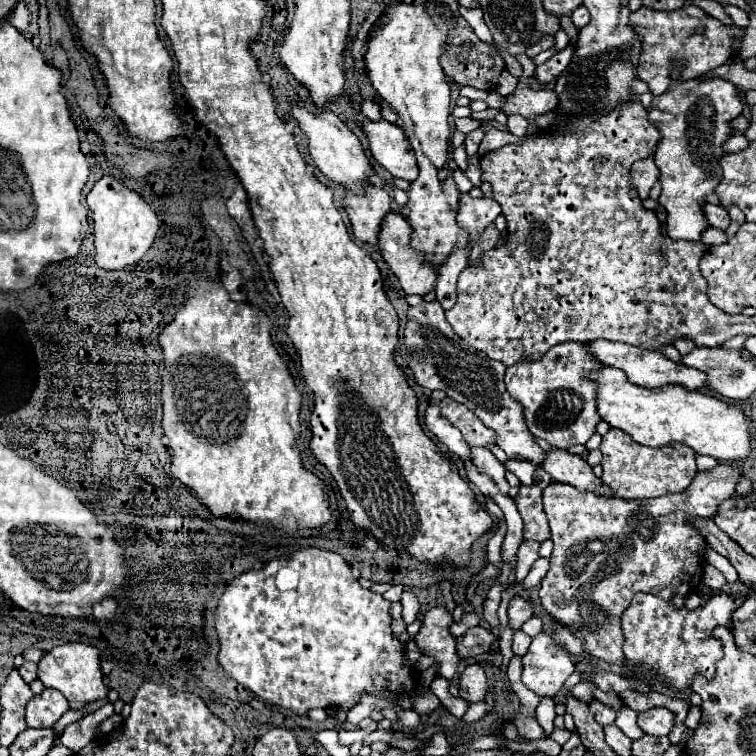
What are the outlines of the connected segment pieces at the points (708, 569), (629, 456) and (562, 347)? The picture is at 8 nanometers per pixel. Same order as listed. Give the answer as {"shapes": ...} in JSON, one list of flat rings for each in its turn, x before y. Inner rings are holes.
{"shapes":[[[705,566,703,568,703,582,713,590,713,592,719,592,725,584,727,584,727,580,723,578,723,574,719,572,719,570,715,570,713,566]],[[615,428,603,436,599,450,603,454,601,482,609,486,617,498,659,498,663,494,683,492,693,482,697,472,695,452,687,446,671,444,655,450,635,442,629,434,623,434,623,430]],[[568,341,555,345,541,360,522,360,519,366,507,368,505,386,507,392,523,404,525,422,531,434,547,440,555,448,569,448,573,444,585,444,595,426,601,422,595,404,595,384,587,374,591,370,609,368,591,358,587,344]]]}

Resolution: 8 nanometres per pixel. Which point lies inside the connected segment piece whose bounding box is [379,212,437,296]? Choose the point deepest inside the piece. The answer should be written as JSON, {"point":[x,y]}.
{"point":[414,274]}

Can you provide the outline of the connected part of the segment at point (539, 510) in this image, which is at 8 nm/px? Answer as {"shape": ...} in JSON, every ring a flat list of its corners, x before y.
{"shape":[[521,486,519,494,515,496,515,504,519,508,519,514,525,522,525,540,537,540,543,542,551,538,547,516,543,514,543,502,541,502,541,488,537,486]]}

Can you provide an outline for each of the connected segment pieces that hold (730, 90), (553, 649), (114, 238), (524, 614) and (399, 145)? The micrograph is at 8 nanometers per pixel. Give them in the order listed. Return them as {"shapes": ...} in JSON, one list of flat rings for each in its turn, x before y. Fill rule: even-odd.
{"shapes":[[[707,78,703,82,691,80,691,82,675,82,675,86,671,86,665,94,657,96,653,100,653,108,649,110,649,120,653,124,657,124,659,132,661,132,661,140,659,146,655,150,655,164,661,172,659,182,663,186,661,196,659,196,659,204,665,206,667,210,667,236,669,238,687,238,687,240,699,240,701,232,709,226,705,216,703,216,703,202,705,196,711,194,717,186,717,182,721,180,721,166,719,166,719,158,723,156,721,144,729,138,731,128,729,122,733,118,737,118,743,110,743,104,739,100,737,88,723,80,723,78]],[[549,634,535,636,529,646,529,652,523,656,523,682,539,696,555,696,561,690,563,682,573,674,573,670,575,662,571,662,569,654,557,642,553,642]],[[103,176,87,194,87,204,93,212,93,236,97,250,95,262,105,270,121,270,139,262,151,248,159,230,157,212,143,200,143,196,113,176]],[[515,596,511,602,509,602,509,624,513,630,521,628,521,624,525,620,529,620,531,616,535,616,535,604,527,598,521,598,521,596]],[[363,118,361,122,373,158,395,178,413,182,419,174,419,168,415,162,415,154,411,154,411,146,407,144,407,136,403,136,403,128,387,120,373,122]]]}

